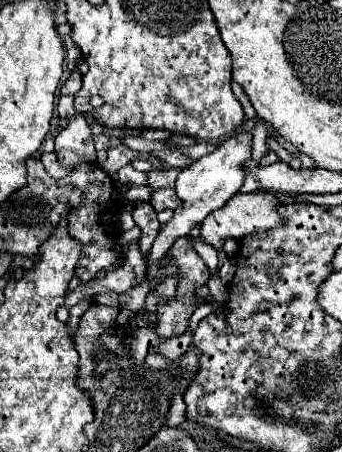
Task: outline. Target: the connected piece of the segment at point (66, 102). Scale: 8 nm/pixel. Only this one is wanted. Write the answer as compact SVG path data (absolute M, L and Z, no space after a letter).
M61 96L59 98L59 116L61 118L71 118L75 114L75 108L73 108L73 96Z

